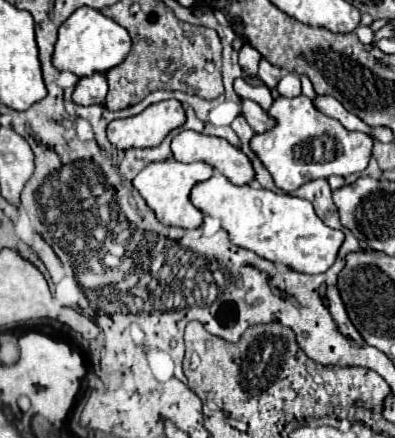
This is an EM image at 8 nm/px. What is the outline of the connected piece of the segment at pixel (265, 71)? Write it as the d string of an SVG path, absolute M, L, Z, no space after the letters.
M262 59L262 61L260 61L258 77L260 77L260 79L264 81L264 85L272 91L272 89L276 89L278 81L282 79L282 71L278 71L278 67L274 67L274 65L270 65L266 59Z

